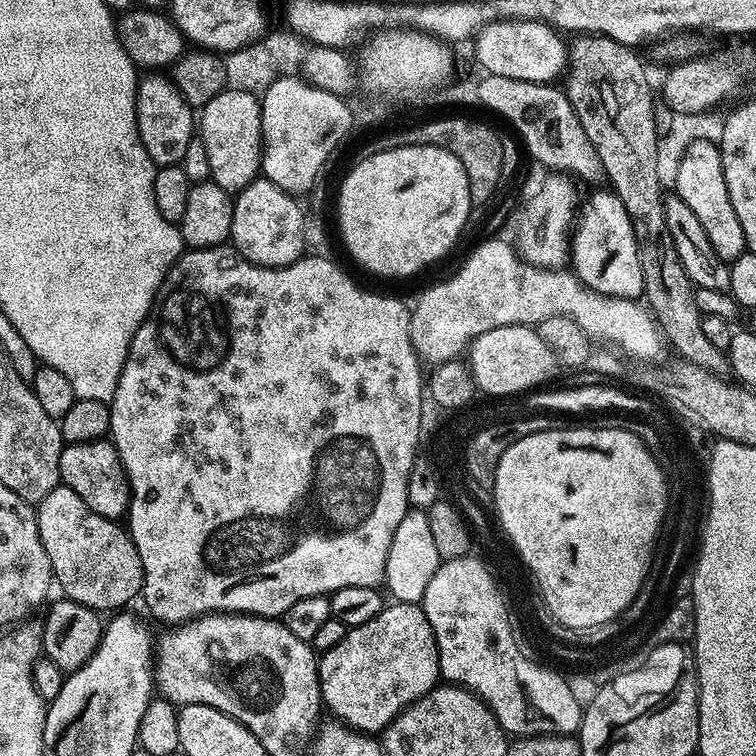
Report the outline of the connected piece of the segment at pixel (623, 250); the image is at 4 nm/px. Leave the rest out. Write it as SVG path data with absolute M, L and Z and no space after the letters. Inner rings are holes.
M596 192L578 208L574 227L570 232L570 268L586 286L607 296L620 296L624 300L636 300L644 295L642 266L638 266L638 246L634 242L634 226L630 226L630 214L615 192Z

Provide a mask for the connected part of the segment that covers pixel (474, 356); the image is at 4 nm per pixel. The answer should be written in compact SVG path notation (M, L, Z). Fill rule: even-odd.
M526 324L486 330L486 334L472 341L466 352L466 365L473 385L488 396L512 396L515 392L539 389L548 376L548 360L550 353L539 331Z

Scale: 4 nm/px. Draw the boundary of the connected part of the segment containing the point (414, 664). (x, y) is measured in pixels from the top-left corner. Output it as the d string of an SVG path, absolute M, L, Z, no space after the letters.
M399 602L385 603L384 609L374 618L370 618L370 622L362 622L362 626L348 629L348 633L342 638L342 642L338 642L338 646L334 646L330 650L326 650L319 657L320 666L320 698L325 709L328 708L333 712L335 719L339 723L363 734L380 734L384 729L396 719L396 716L405 708L409 708L415 700L421 700L431 688L437 687L440 680L440 659L438 658L438 646L434 638L434 630L430 626L430 618L426 618L423 607L420 604L402 604Z

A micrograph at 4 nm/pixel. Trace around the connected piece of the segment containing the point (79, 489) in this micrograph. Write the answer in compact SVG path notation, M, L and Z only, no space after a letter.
M111 439L65 444L60 455L60 483L74 490L74 494L78 494L78 498L82 498L82 502L94 510L94 514L119 521L127 513L132 492L128 489L128 476L124 473L120 455Z

